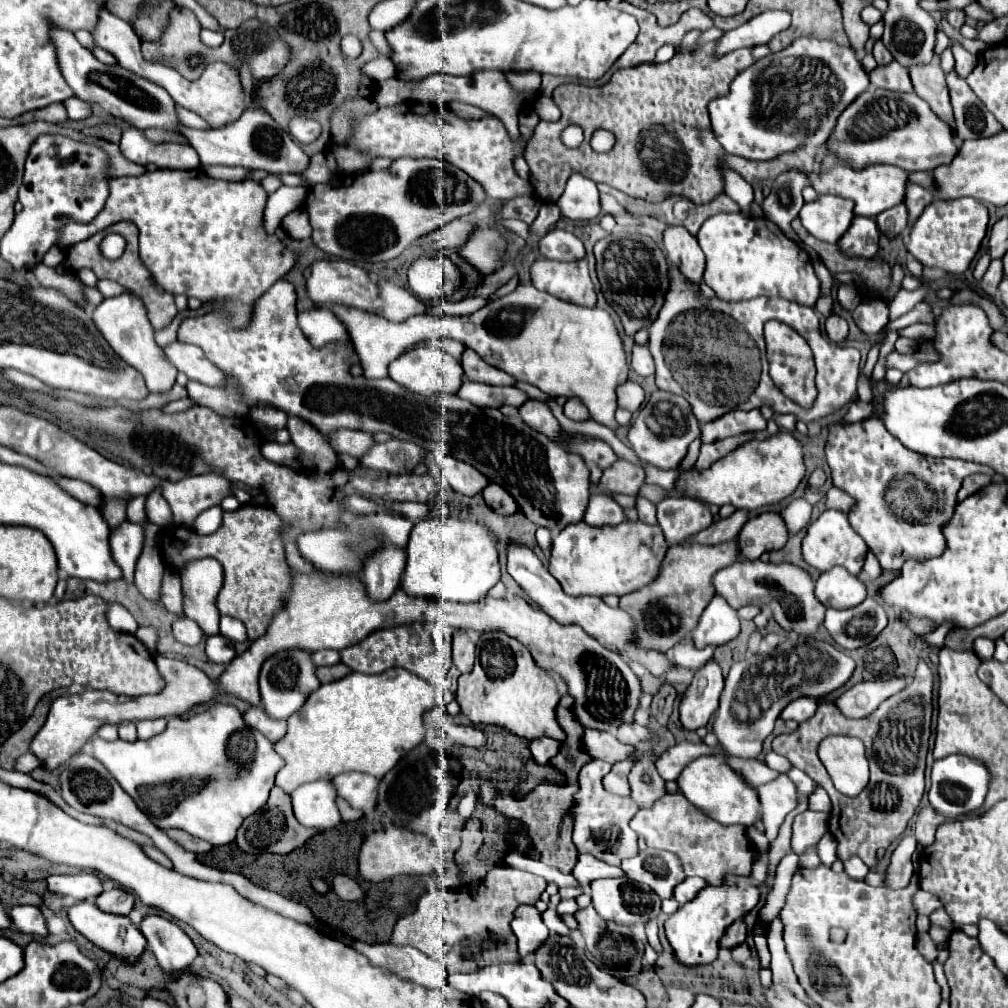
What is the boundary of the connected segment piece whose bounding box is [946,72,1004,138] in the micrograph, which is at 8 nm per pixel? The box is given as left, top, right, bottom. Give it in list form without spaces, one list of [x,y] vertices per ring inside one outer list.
[[[950,72],[946,76],[946,82],[950,90],[950,102],[954,108],[956,130],[960,132],[960,136],[984,138],[1004,130],[1004,126],[996,122],[996,118],[978,100],[978,96],[970,90],[970,86],[956,76],[956,72]]]

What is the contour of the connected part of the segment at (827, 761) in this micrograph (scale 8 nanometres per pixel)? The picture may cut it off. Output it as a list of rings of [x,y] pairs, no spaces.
[[[828,736],[820,742],[818,756],[842,794],[856,797],[868,784],[868,760],[858,738]]]

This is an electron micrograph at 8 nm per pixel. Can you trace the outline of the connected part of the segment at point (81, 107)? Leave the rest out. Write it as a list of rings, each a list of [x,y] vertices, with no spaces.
[[[76,96],[68,98],[68,100],[64,102],[64,106],[66,106],[68,116],[70,116],[72,120],[82,120],[82,118],[88,118],[88,116],[92,114],[92,106],[90,106],[88,102],[76,98]]]

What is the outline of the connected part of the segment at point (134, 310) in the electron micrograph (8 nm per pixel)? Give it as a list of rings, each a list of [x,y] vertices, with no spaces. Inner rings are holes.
[[[126,292],[116,298],[106,298],[100,306],[96,306],[92,320],[96,322],[100,334],[104,334],[108,346],[112,346],[112,350],[116,350],[116,354],[120,354],[128,366],[140,370],[150,394],[166,394],[174,386],[176,368],[170,362],[164,362],[164,352],[154,342],[154,328],[148,322],[146,308],[136,296]]]

